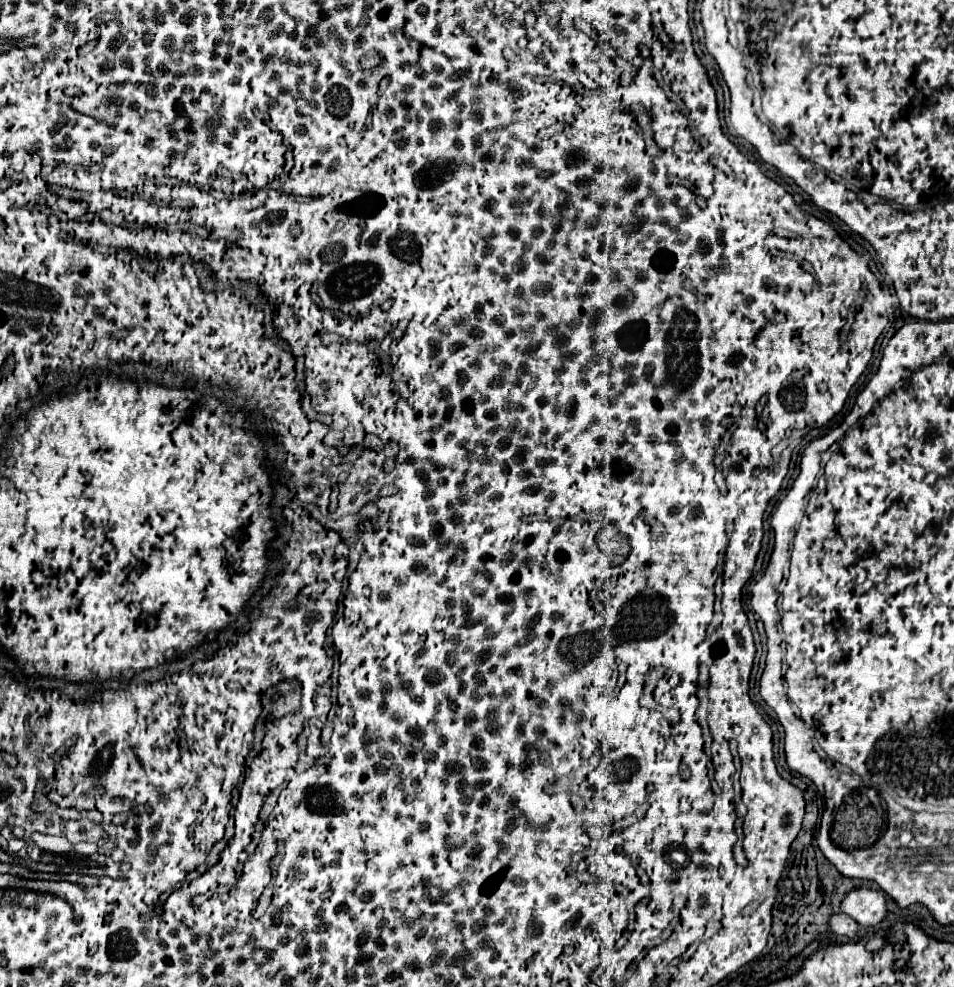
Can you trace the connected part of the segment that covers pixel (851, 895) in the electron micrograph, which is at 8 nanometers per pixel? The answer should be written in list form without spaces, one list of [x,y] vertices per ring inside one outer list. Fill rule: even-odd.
[[[855,887],[843,895],[841,911],[857,919],[857,923],[863,927],[877,925],[887,915],[885,895],[879,889]]]

